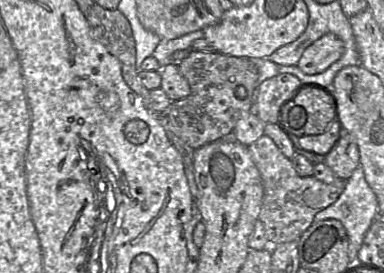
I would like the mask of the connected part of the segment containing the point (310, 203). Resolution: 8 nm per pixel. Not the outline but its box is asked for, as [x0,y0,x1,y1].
[248,135,346,246]

